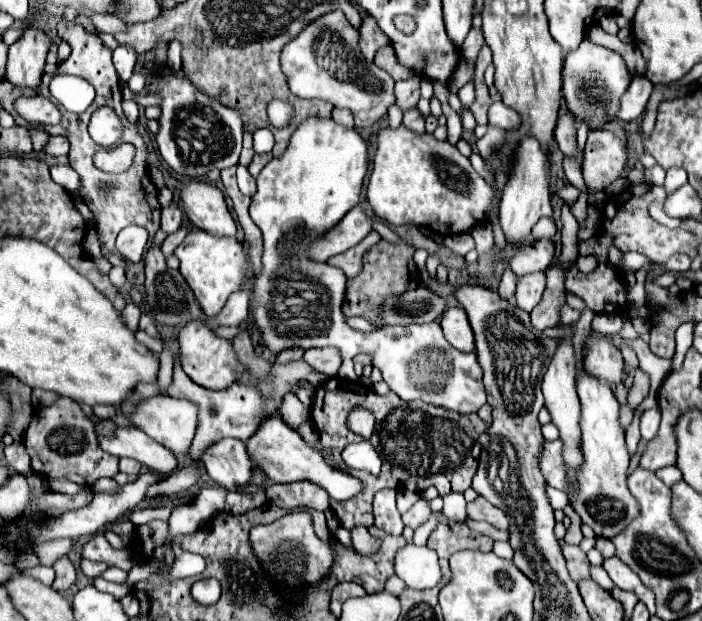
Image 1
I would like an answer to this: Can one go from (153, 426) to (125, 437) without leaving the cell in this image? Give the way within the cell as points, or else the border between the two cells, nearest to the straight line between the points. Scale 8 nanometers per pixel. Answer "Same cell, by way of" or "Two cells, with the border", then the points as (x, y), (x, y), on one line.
Two cells, with the border (134, 427), (140, 428), (147, 436), (168, 448), (180, 460)

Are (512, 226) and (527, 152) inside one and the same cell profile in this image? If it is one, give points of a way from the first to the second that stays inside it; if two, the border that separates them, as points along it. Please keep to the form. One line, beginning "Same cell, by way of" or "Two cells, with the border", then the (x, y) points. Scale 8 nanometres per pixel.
Same cell, by way of (522, 208)

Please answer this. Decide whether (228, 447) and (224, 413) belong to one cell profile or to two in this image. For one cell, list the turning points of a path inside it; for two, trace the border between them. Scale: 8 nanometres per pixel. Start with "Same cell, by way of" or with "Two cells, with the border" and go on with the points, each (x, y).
Two cells, with the border (201, 464), (207, 448), (223, 438), (236, 438), (244, 440), (246, 443)

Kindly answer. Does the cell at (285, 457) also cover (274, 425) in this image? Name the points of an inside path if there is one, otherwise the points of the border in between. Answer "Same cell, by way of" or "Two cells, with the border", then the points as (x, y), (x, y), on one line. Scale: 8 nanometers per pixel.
Same cell, by way of (275, 442)

